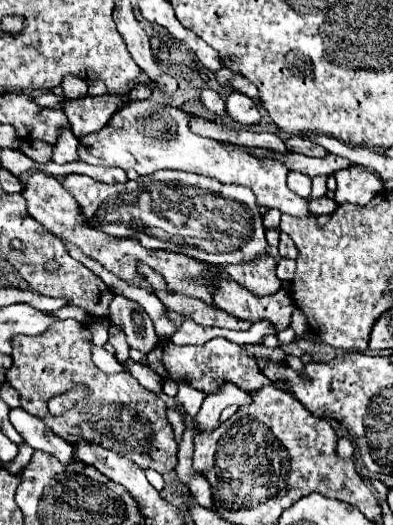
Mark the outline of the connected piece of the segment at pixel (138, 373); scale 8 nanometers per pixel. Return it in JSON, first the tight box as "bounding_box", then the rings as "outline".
{"bounding_box":[125,359,175,409],"outline":[[[129,359],[127,363],[125,363],[125,367],[127,369],[131,369],[131,375],[145,387],[145,389],[151,389],[151,391],[155,391],[163,401],[165,401],[165,405],[167,407],[171,407],[171,409],[175,409],[175,399],[173,397],[167,397],[165,393],[163,393],[163,389],[161,389],[161,379],[159,377],[155,377],[153,375],[153,371],[151,369],[147,369],[147,367],[143,367],[143,365],[139,365],[139,363],[135,363],[133,359]]]}

